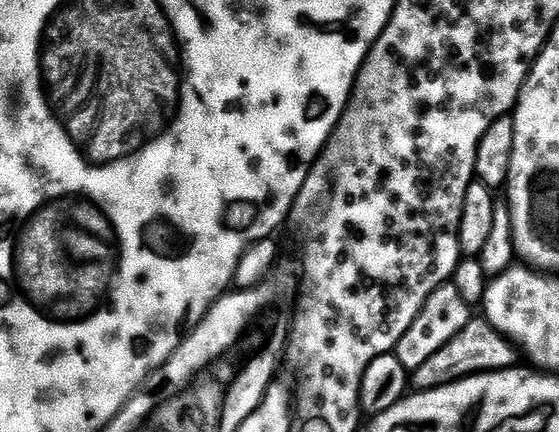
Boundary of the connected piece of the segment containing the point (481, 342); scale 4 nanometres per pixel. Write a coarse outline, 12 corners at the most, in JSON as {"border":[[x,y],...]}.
{"border":[[473,317],[426,365],[416,391],[521,362],[517,344]]}

